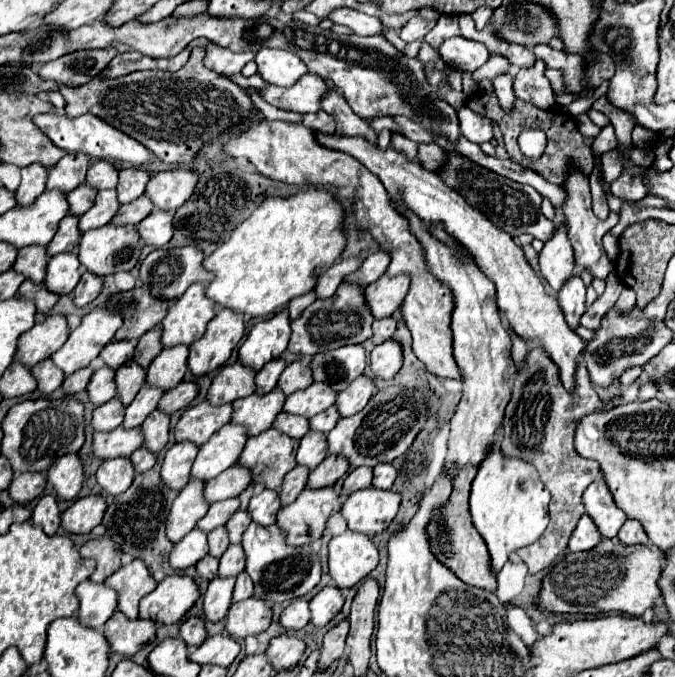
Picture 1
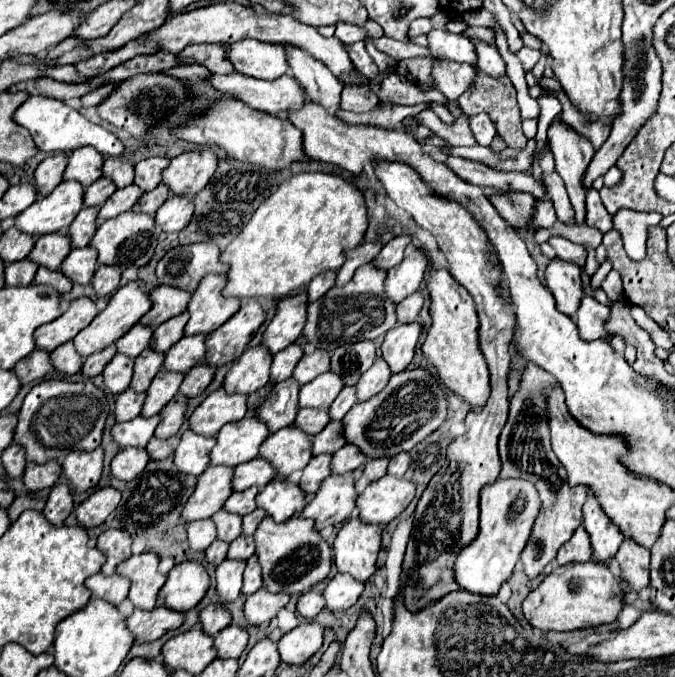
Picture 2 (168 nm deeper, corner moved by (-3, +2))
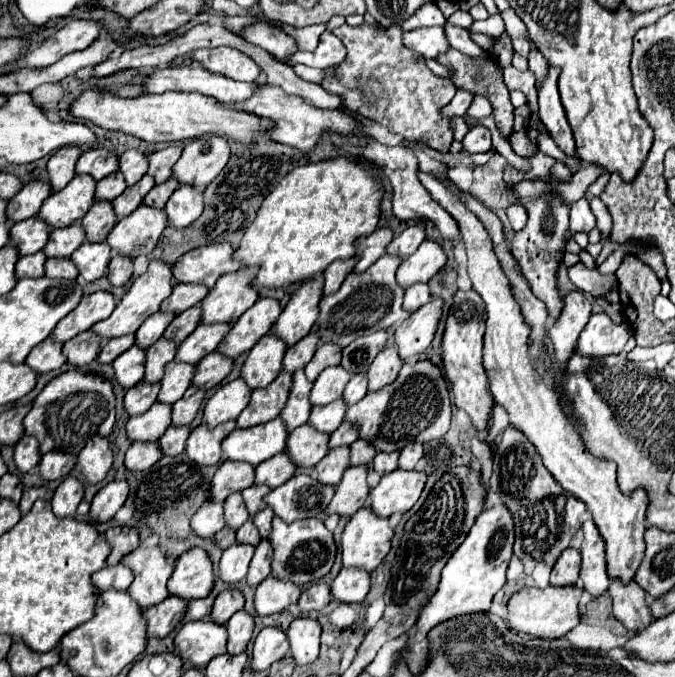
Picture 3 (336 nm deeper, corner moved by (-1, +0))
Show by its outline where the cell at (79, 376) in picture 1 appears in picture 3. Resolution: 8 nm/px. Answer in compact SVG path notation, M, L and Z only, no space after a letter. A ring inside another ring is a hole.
M121 336L121 338L109 340L107 344L101 346L97 362L99 364L111 364L119 354L123 354L125 350L129 350L133 346L133 340L135 340L135 336Z

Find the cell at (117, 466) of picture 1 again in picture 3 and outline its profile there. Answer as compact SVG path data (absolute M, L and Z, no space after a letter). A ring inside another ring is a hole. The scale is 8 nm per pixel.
M135 442L125 454L125 468L127 470L147 470L151 468L159 458L161 450L157 442Z

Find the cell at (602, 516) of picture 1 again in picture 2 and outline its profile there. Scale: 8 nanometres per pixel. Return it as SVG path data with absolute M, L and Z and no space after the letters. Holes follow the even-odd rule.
M589 496L583 504L583 526L591 538L591 560L607 564L617 554L623 540L621 532L613 528L613 522L601 512L601 506L593 500L593 496Z

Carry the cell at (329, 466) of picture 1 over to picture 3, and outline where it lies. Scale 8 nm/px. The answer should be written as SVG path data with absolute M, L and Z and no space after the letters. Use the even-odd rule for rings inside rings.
M361 438L357 442L353 442L349 448L351 448L351 458L349 458L351 466L359 466L359 464L367 466L373 462L373 458L377 454L375 448L367 440L361 440Z

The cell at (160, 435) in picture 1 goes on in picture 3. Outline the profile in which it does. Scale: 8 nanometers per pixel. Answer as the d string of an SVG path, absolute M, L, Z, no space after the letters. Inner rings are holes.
M189 386L187 392L183 394L183 398L179 398L173 404L173 412L171 412L171 426L187 426L193 422L201 402L205 398L205 390L199 390L195 386Z

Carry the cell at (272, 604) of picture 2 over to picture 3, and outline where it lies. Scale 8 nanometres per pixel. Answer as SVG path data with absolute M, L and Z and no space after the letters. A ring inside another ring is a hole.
M269 576L255 590L255 612L259 616L271 616L299 600L301 588L287 580L277 580Z

